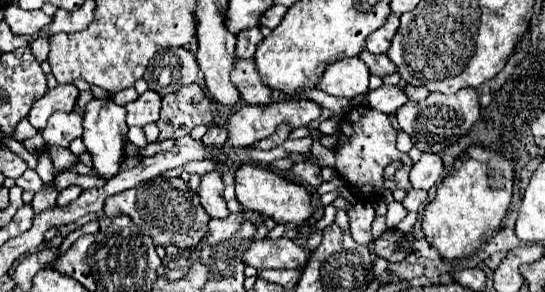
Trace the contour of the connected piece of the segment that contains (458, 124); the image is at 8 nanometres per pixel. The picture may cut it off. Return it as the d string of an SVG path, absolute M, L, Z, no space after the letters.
M460 89L456 95L440 95L440 93L430 93L424 101L414 103L408 101L402 105L396 113L396 119L406 131L414 143L416 149L424 153L440 153L444 147L456 143L462 135L470 131L470 127L480 119L480 103L478 103L478 93L474 89Z

